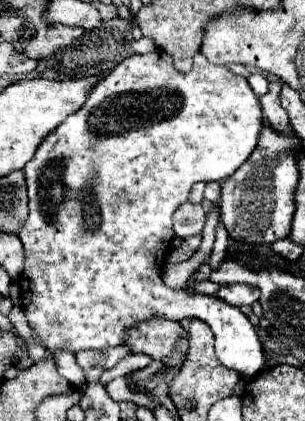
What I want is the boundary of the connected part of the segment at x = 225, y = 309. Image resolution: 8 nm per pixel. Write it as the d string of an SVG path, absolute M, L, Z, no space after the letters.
M155 48L153 52L147 54L131 54L123 62L119 62L101 82L95 86L95 90L89 94L87 102L83 104L83 110L73 114L71 118L65 118L65 122L51 134L47 136L41 146L35 152L35 158L27 162L23 168L25 178L27 178L27 192L29 192L29 218L23 226L23 232L17 236L23 242L25 248L25 272L21 276L21 290L23 290L23 312L27 318L27 324L35 336L35 342L41 344L49 356L53 356L59 350L77 354L79 350L105 350L113 348L125 342L127 330L131 326L137 326L139 322L151 320L153 316L167 318L167 320L183 320L183 318L199 318L207 322L215 334L217 340L227 340L235 334L239 322L241 322L241 310L223 302L221 298L215 296L203 296L203 294L187 294L185 290L171 290L163 288L161 282L161 270L164 265L169 244L173 242L173 214L175 210L187 202L187 196L191 192L191 186L195 182L223 182L227 176L231 176L253 152L257 146L259 130L263 124L263 114L259 106L259 98L251 90L245 78L235 76L229 68L225 66L215 66L203 58L203 54L195 54L195 64L189 74L181 74L173 66L171 54L167 54L163 48Z

